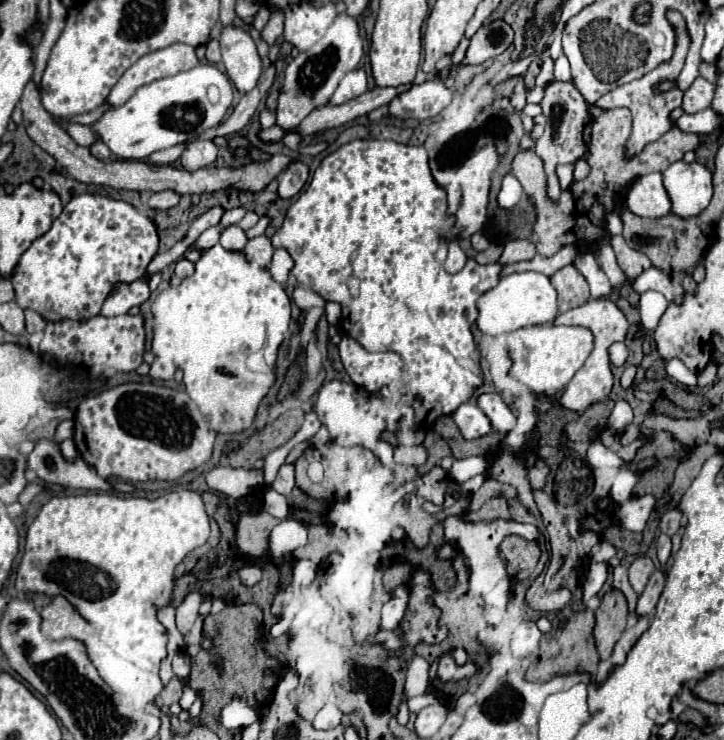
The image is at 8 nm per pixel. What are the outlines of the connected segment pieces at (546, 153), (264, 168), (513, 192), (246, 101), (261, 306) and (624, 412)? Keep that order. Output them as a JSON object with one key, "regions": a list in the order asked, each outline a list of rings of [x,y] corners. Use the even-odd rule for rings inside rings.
{"regions":[[[[551,81],[545,87],[545,97],[541,101],[541,107],[543,107],[547,125],[545,125],[545,133],[535,141],[535,153],[541,157],[548,178],[547,195],[555,201],[561,194],[556,175],[558,165],[573,163],[577,181],[583,181],[589,175],[589,165],[587,161],[581,161],[581,157],[585,155],[587,145],[591,141],[591,113],[587,109],[587,103],[583,101],[583,95],[575,89],[575,85],[571,85],[571,81],[567,83]]],[[[29,81],[25,85],[23,97],[21,97],[21,111],[23,111],[23,125],[27,129],[27,135],[45,149],[59,167],[63,167],[71,177],[75,177],[81,183],[95,183],[95,185],[109,185],[115,189],[131,189],[131,191],[165,191],[173,189],[181,195],[199,195],[199,193],[215,193],[223,189],[237,189],[237,191],[263,191],[293,159],[287,155],[273,155],[267,161],[249,163],[243,167],[205,167],[197,171],[185,171],[185,169],[173,169],[169,165],[155,165],[149,161],[99,161],[91,157],[87,147],[77,145],[69,133],[59,127],[53,117],[43,109],[39,89],[35,81]]],[[[509,173],[509,175],[503,179],[503,185],[501,185],[501,191],[499,191],[497,201],[499,201],[499,205],[501,205],[503,209],[511,209],[511,207],[517,205],[517,201],[521,199],[521,193],[523,193],[521,183],[515,179],[515,175]]],[[[271,63],[271,65],[263,71],[261,79],[259,79],[257,85],[255,85],[255,89],[251,89],[251,91],[245,93],[245,95],[241,95],[241,99],[239,99],[239,103],[235,105],[235,109],[233,109],[233,113],[229,115],[229,119],[225,119],[223,125],[219,125],[219,127],[209,129],[207,133],[203,133],[201,139],[213,139],[213,137],[217,137],[217,135],[225,137],[225,135],[229,135],[229,133],[241,131],[241,129],[249,123],[249,119],[253,117],[253,113],[259,109],[259,105],[261,105],[261,101],[265,99],[267,91],[273,87],[273,79],[275,79],[275,63]]],[[[217,243],[215,247],[207,249],[207,253],[203,253],[203,257],[195,263],[195,273],[193,273],[191,277],[185,277],[179,287],[169,287],[169,289],[161,291],[161,293],[155,297],[151,311],[153,311],[153,341],[151,341],[151,351],[155,353],[155,361],[153,361],[153,365],[151,365],[149,375],[151,375],[153,379],[167,381],[167,379],[173,379],[175,369],[181,367],[181,369],[183,369],[185,389],[187,389],[189,397],[199,405],[199,409],[203,409],[203,415],[209,417],[209,425],[211,425],[213,431],[219,431],[219,433],[239,433],[239,431],[247,429],[247,427],[253,423],[253,419],[255,419],[255,411],[257,411],[259,401],[267,395],[269,387],[271,387],[273,381],[275,381],[275,375],[273,375],[273,373],[255,373],[255,371],[251,371],[251,369],[247,367],[247,357],[249,357],[251,353],[257,353],[257,351],[263,349],[263,355],[265,355],[267,365],[273,367],[273,361],[275,361],[275,355],[277,355],[277,347],[281,345],[281,341],[283,341],[283,337],[285,337],[285,331],[287,331],[287,327],[289,327],[289,319],[291,319],[291,301],[289,301],[285,289],[283,289],[277,281],[273,281],[273,277],[269,275],[267,269],[255,269],[255,267],[251,267],[251,265],[245,261],[243,253],[239,253],[239,251],[227,251],[227,249],[223,249],[223,247]]],[[[618,401],[615,403],[608,420],[608,428],[613,433],[618,433],[633,421],[633,410],[626,401]]]]}

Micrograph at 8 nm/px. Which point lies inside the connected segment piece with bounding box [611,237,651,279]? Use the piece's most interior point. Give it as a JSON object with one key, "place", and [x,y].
{"place":[632,262]}

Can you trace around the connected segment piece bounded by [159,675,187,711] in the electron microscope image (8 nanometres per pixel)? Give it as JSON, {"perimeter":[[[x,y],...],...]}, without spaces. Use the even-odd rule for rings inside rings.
{"perimeter":[[[177,675],[163,687],[163,691],[159,693],[159,709],[167,711],[173,703],[179,703],[179,699],[183,697],[183,689],[185,689],[187,681],[181,681]]]}

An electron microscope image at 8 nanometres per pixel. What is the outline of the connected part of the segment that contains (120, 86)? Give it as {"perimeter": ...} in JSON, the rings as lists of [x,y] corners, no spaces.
{"perimeter":[[[175,43],[165,49],[153,51],[145,57],[141,57],[135,65],[131,65],[123,73],[123,77],[111,89],[107,101],[111,105],[121,105],[135,93],[137,87],[151,83],[155,79],[177,75],[179,71],[187,71],[195,65],[197,65],[197,57],[195,57],[195,49],[191,45]]]}

